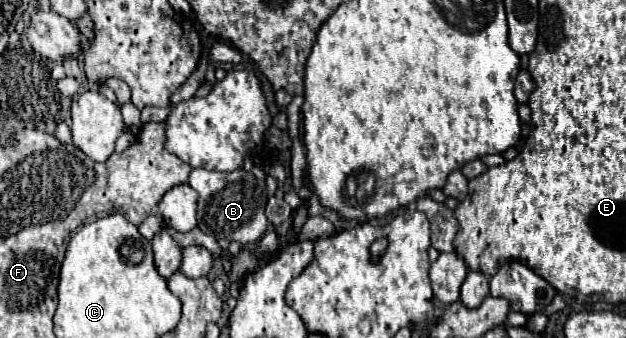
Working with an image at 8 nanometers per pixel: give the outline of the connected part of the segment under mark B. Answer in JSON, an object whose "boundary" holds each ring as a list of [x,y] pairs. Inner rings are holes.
{"boundary":[[[193,169],[189,175],[189,185],[199,193],[197,221],[199,229],[215,239],[223,237],[227,241],[237,241],[241,245],[255,243],[267,231],[267,185],[245,169],[235,169],[231,173]]]}

